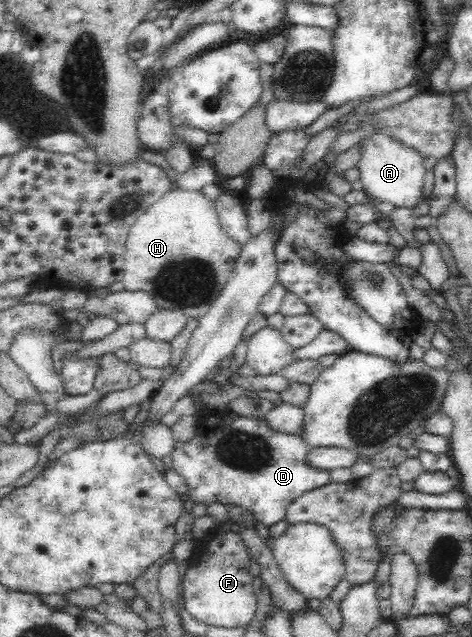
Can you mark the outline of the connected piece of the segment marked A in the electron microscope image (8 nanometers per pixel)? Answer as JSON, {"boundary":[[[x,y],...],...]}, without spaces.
{"boundary":[[[385,132],[367,135],[357,145],[361,146],[361,158],[356,168],[360,173],[362,189],[369,197],[372,197],[375,202],[393,203],[395,207],[413,209],[421,204],[420,198],[423,197],[421,189],[426,170],[419,153]]]}

